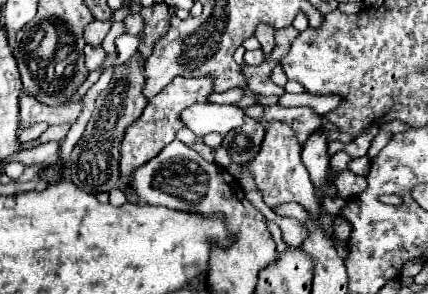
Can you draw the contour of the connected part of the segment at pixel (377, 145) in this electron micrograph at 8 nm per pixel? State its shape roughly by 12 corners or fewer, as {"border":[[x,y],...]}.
{"border":[[380,132],[370,148],[368,158],[374,158],[390,140],[390,134]]}

